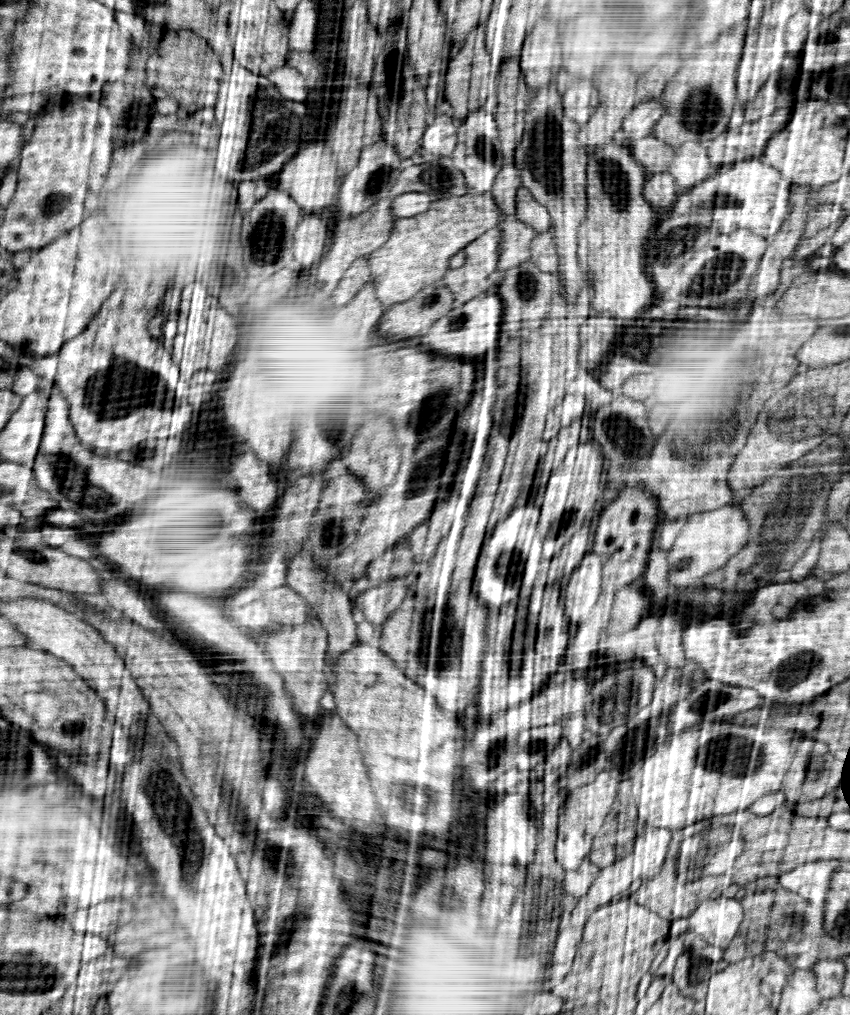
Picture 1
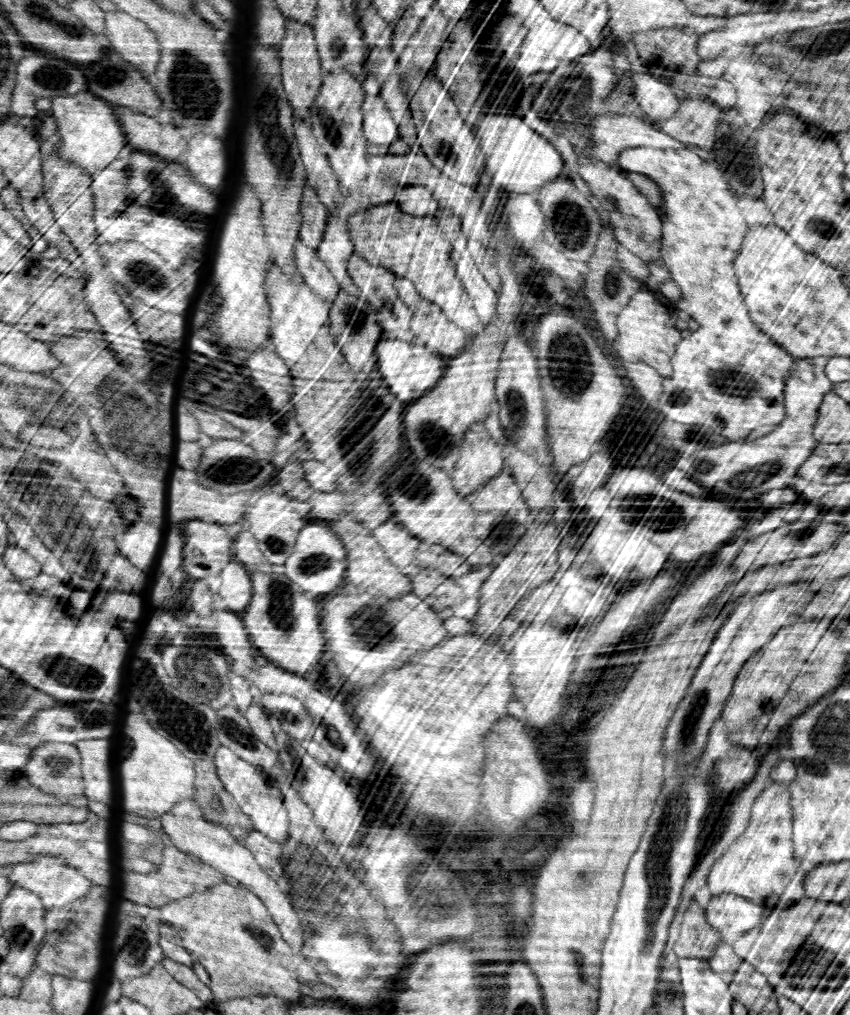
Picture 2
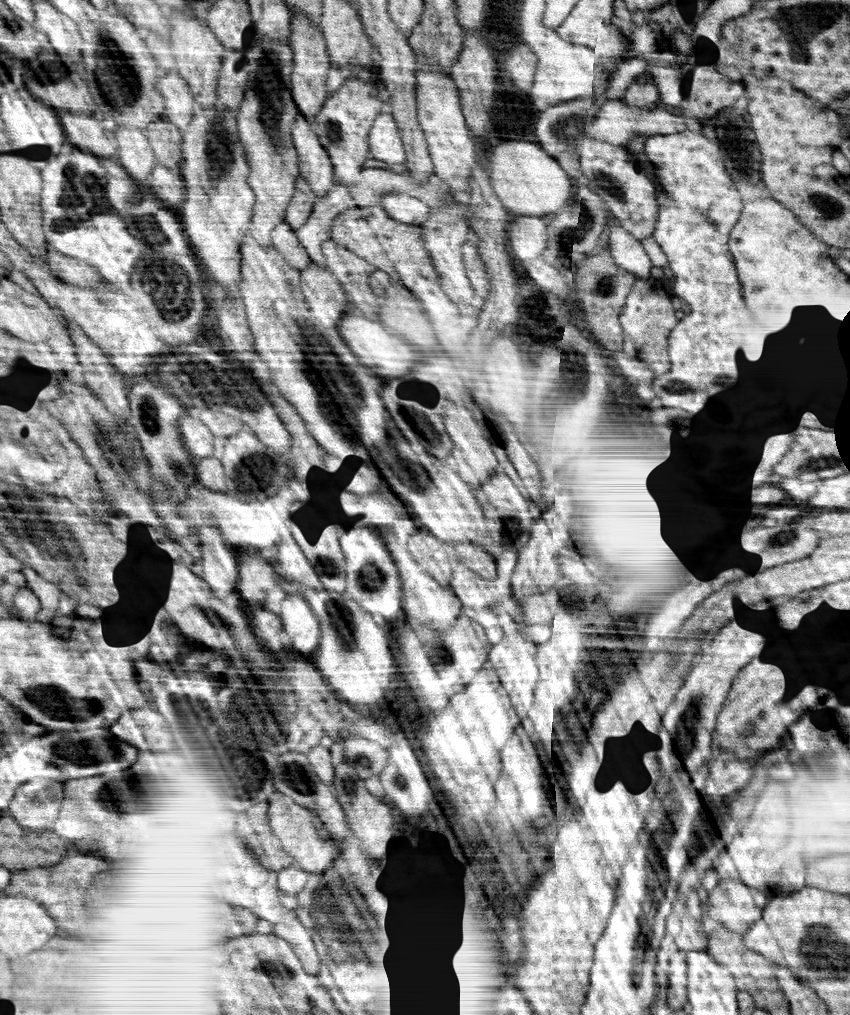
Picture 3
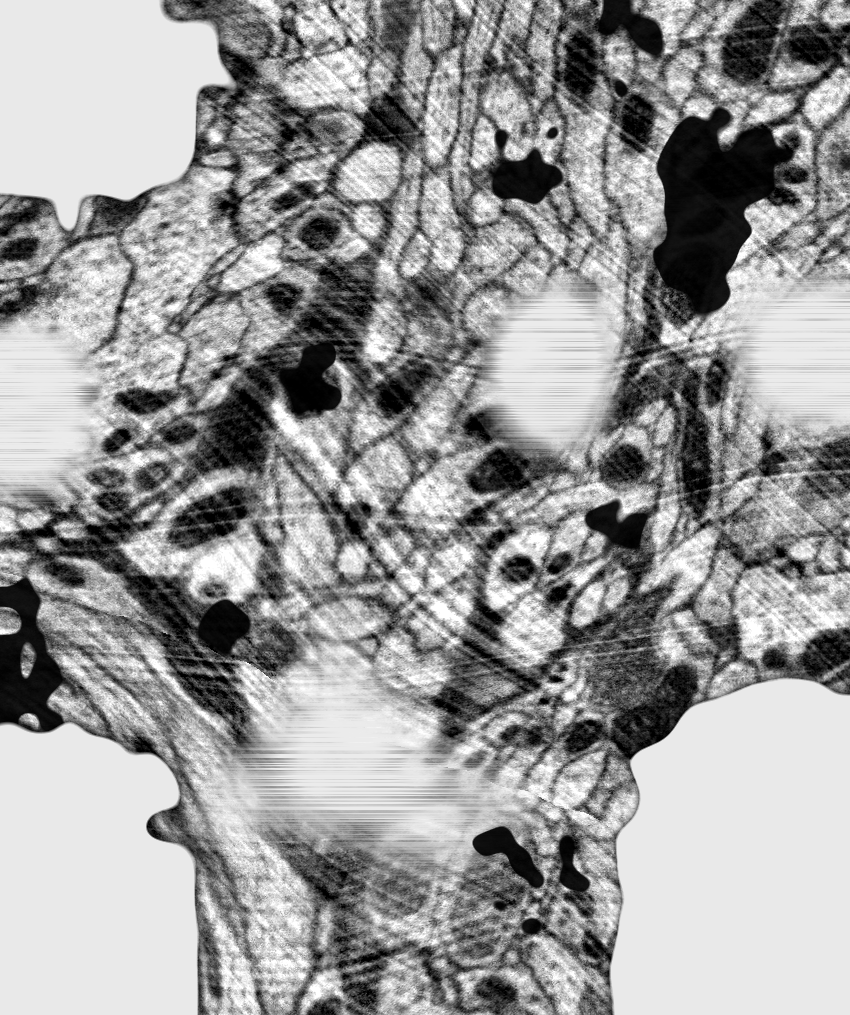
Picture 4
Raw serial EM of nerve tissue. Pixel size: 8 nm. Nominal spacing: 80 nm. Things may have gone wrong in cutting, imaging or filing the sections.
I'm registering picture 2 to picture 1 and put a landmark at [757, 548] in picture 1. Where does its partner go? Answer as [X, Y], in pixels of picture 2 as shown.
[101, 556]

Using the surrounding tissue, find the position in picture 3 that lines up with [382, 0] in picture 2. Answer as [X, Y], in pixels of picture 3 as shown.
[394, 22]

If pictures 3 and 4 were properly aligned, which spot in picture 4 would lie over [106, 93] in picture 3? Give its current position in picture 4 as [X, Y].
[760, 70]

